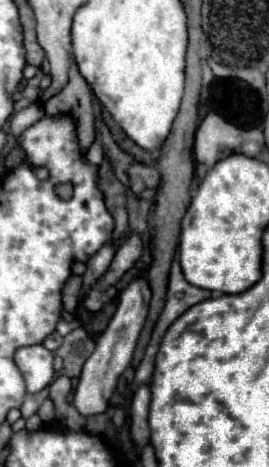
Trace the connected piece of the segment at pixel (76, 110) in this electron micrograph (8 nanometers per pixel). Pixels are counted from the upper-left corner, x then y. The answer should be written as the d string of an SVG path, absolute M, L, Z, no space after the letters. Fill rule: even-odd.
M74 60L70 68L70 80L68 84L52 98L44 102L46 114L72 114L76 118L76 130L80 138L80 146L86 150L94 142L94 122L96 122L96 110L94 110L94 98L92 90L86 84L86 80L80 76Z

